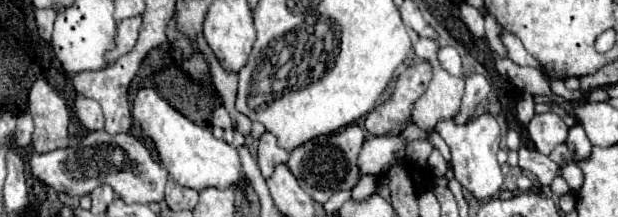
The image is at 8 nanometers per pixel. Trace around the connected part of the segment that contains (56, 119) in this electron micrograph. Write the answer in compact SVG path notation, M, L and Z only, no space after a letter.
M31 89L29 111L35 119L33 147L37 153L55 151L67 145L69 109L55 89Z

